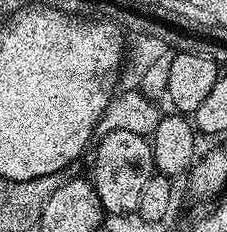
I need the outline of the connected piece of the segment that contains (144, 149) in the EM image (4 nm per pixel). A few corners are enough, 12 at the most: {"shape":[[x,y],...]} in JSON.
{"shape":[[109,132],[89,178],[108,215],[136,213],[156,173],[150,141]]}

